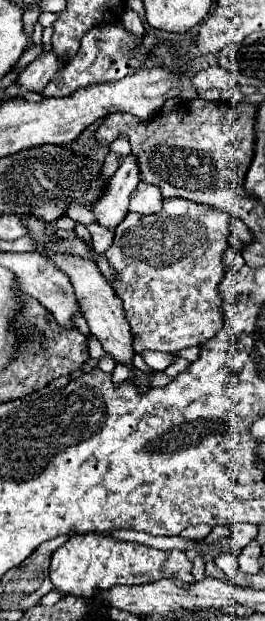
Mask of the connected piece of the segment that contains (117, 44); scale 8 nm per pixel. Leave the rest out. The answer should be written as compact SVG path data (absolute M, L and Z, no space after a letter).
M122 22L116 24L106 24L106 26L96 26L82 38L82 46L78 54L66 64L66 68L58 70L50 84L40 92L44 96L70 96L80 88L86 88L90 84L102 84L102 82L114 82L122 80L126 74L132 74L142 62L146 60L146 54L142 58L134 58L128 54L128 50L136 48L138 40L134 40L122 26Z

